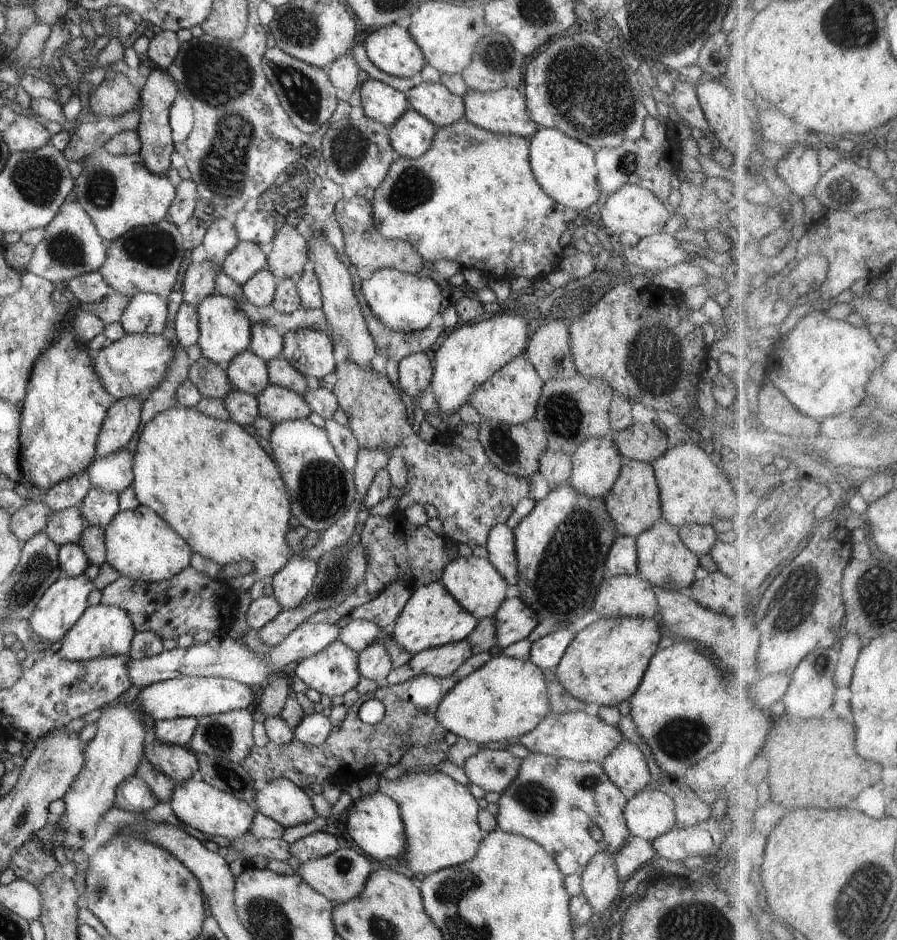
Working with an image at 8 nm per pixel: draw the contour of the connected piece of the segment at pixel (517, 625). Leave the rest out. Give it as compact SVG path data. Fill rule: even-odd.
M519 596L506 598L493 618L496 644L502 649L526 639L540 621L538 614Z

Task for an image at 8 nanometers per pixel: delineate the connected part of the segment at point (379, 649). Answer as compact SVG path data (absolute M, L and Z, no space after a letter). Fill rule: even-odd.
M380 640L358 653L358 672L362 678L374 680L383 687L387 684L386 676L392 669L392 660L386 650L386 644Z

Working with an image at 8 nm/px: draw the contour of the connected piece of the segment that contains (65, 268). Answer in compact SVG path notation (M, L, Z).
M78 201L65 202L52 222L45 226L44 239L34 247L27 270L50 282L68 282L82 274L99 271L106 262L104 240Z

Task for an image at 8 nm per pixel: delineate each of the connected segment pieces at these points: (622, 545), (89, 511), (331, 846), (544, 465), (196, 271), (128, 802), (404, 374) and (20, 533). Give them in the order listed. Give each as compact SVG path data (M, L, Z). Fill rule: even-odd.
M618 534L608 549L605 566L607 573L612 576L637 574L639 570L635 537Z
M94 487L88 491L79 508L87 524L98 525L100 528L108 526L121 510L118 494Z
M315 831L289 844L290 854L298 858L300 862L308 862L308 860L316 860L317 858L328 856L338 847L338 840L332 834L324 831Z
M548 448L539 458L539 471L551 490L569 484L571 470L570 454L566 454L562 450L554 452L554 450Z
M212 260L192 263L186 270L183 281L183 300L195 306L216 292L216 272L220 272Z
M137 774L125 778L116 788L116 802L114 807L128 810L128 812L145 812L159 803L152 794L148 784Z
M414 353L402 358L398 364L400 390L416 403L421 393L428 390L432 382L433 368L426 353Z
M27 500L28 503L23 504L14 514L11 515L10 530L16 534L16 538L22 542L26 542L45 530L50 518L51 510L40 500Z

